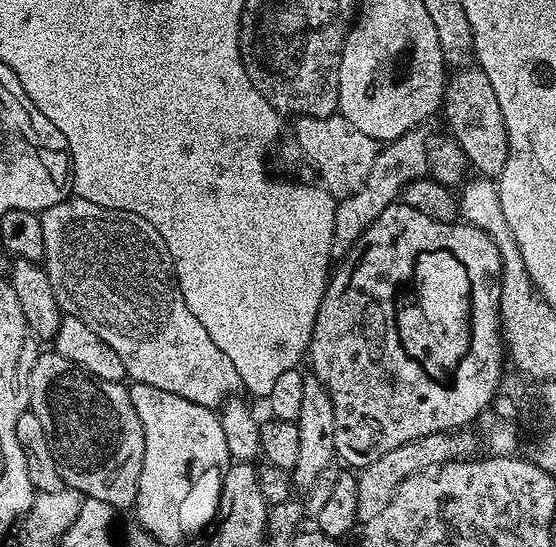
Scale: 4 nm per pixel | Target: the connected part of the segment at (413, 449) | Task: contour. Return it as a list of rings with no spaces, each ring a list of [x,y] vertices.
[[[457,433],[428,435],[415,440],[414,443],[399,445],[399,449],[391,449],[391,453],[383,453],[379,461],[371,461],[371,465],[360,468],[356,472],[359,485],[358,524],[364,525],[367,521],[371,521],[371,517],[378,515],[389,504],[391,497],[407,477],[426,471],[429,467],[438,467],[440,463],[451,463],[455,459],[462,458],[466,454],[465,443],[459,436],[460,434]]]

